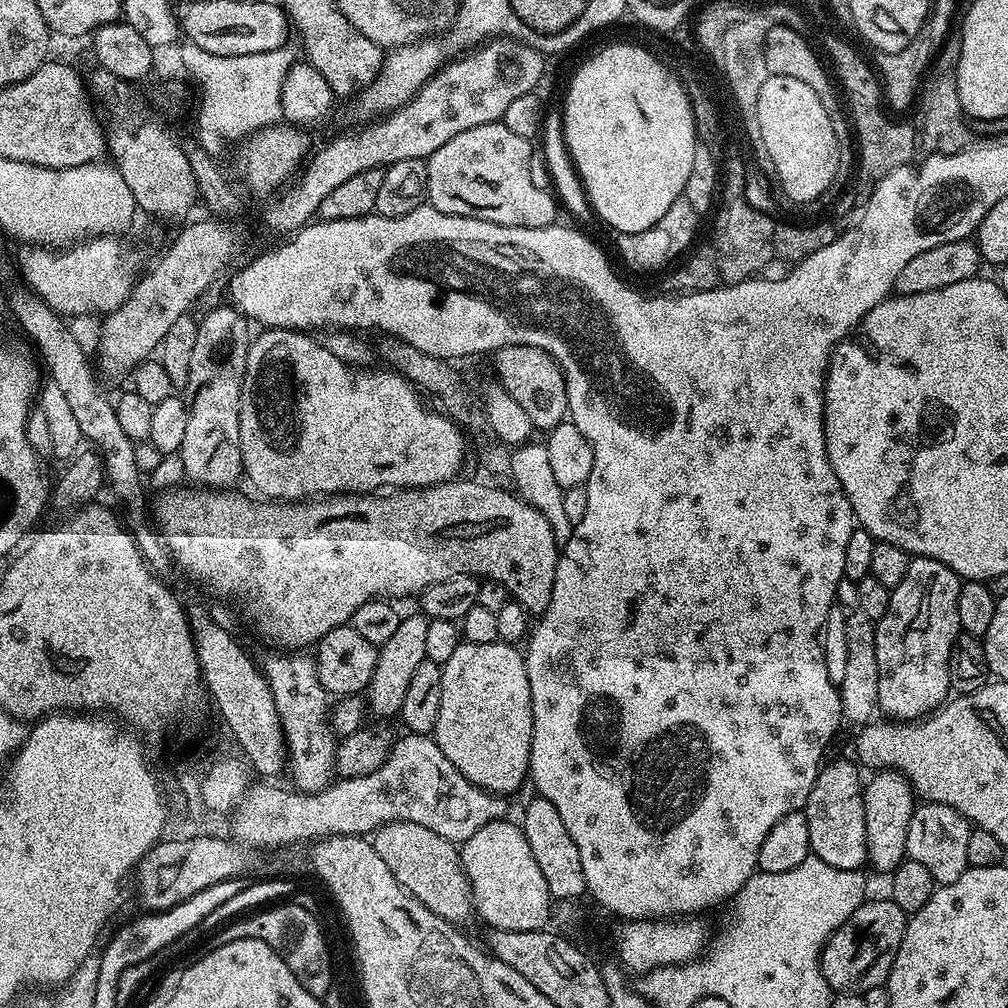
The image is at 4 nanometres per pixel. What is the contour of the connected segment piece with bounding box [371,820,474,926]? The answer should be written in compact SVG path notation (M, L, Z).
M397 820L376 829L371 841L378 850L378 858L390 866L390 874L394 874L400 885L422 902L426 910L457 926L464 926L468 919L473 919L472 888L468 885L457 845L434 834L434 830L426 830L426 826L418 826L418 822Z

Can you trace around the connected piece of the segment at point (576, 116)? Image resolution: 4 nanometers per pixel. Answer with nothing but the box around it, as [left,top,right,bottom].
[562,44,697,234]

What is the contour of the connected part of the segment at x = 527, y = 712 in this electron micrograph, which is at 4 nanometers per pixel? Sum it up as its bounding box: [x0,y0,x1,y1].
[434,643,532,797]

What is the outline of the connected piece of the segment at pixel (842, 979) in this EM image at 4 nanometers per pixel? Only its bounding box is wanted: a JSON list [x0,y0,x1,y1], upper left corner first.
[820,898,908,993]

